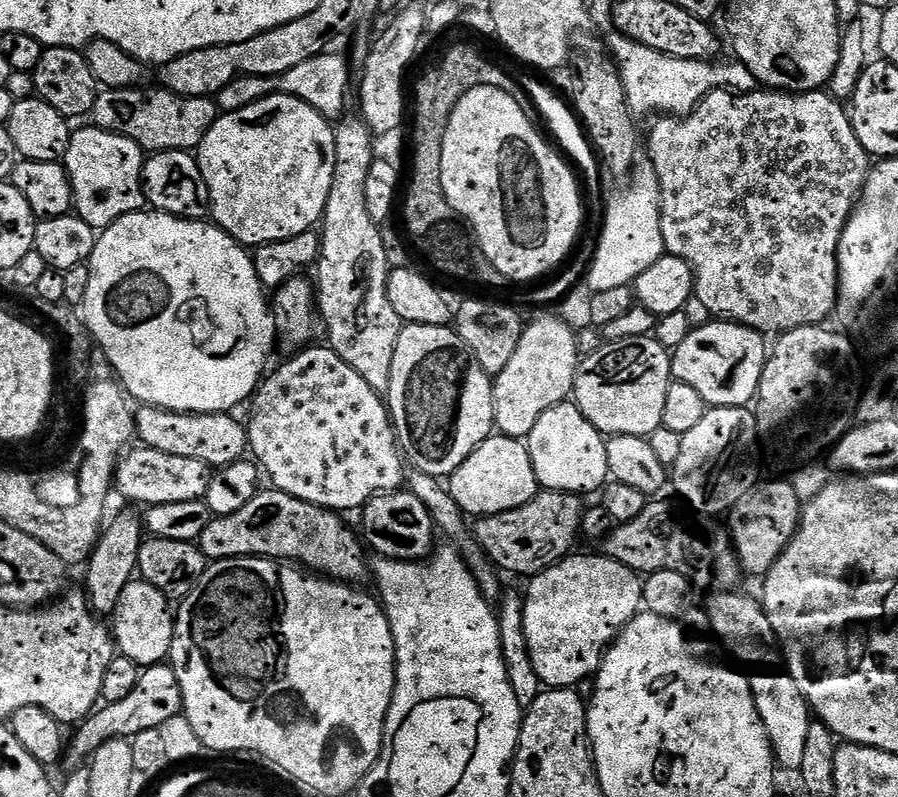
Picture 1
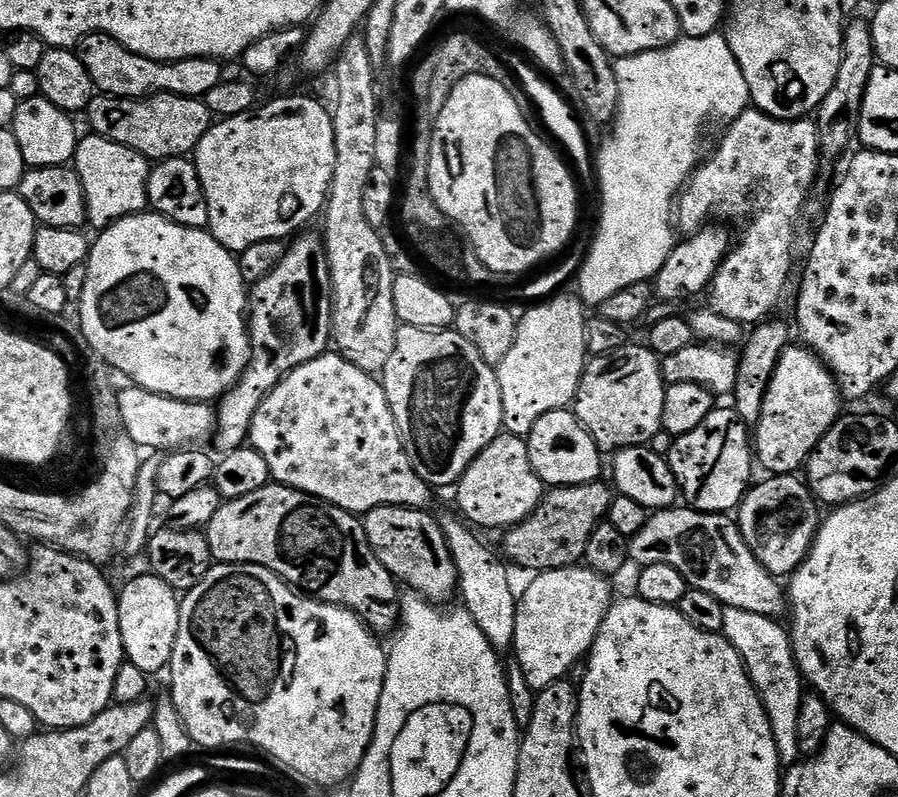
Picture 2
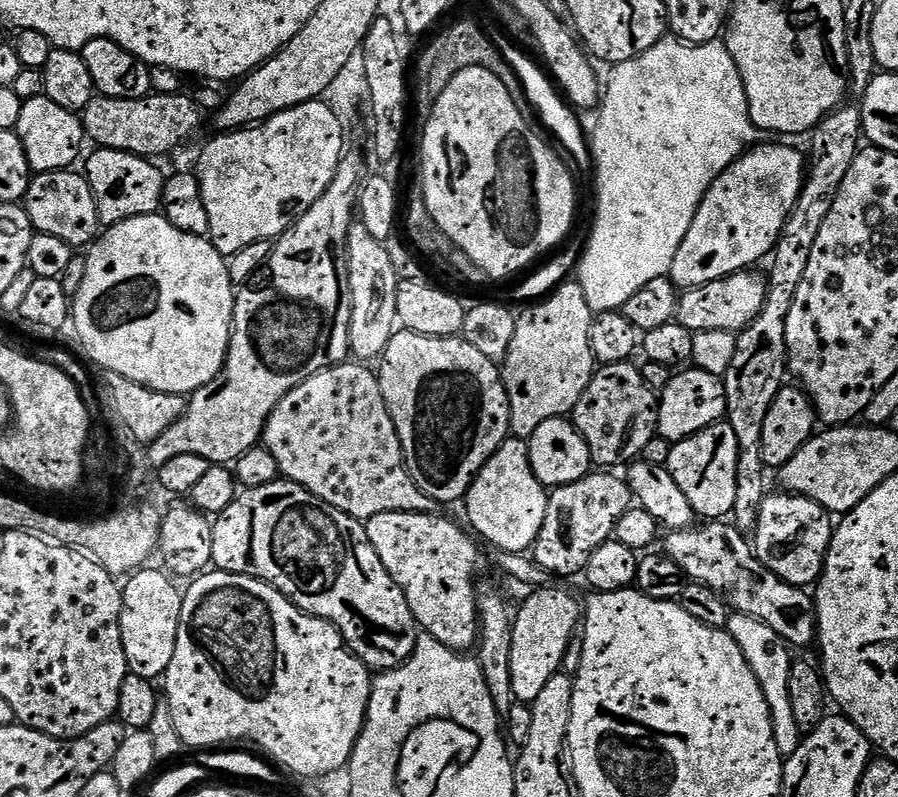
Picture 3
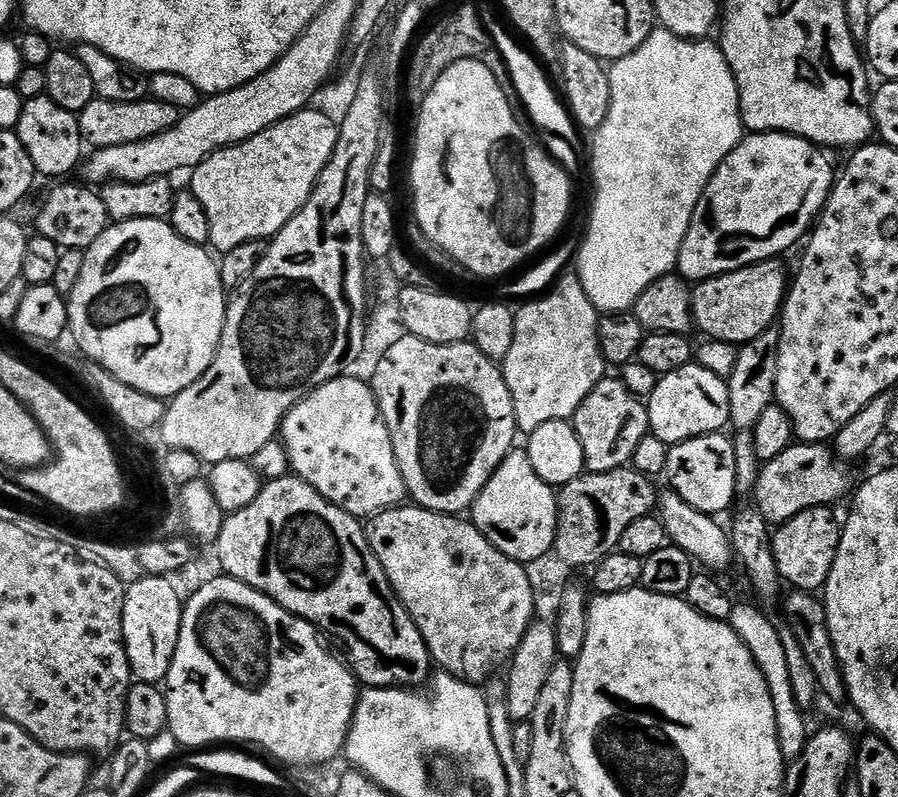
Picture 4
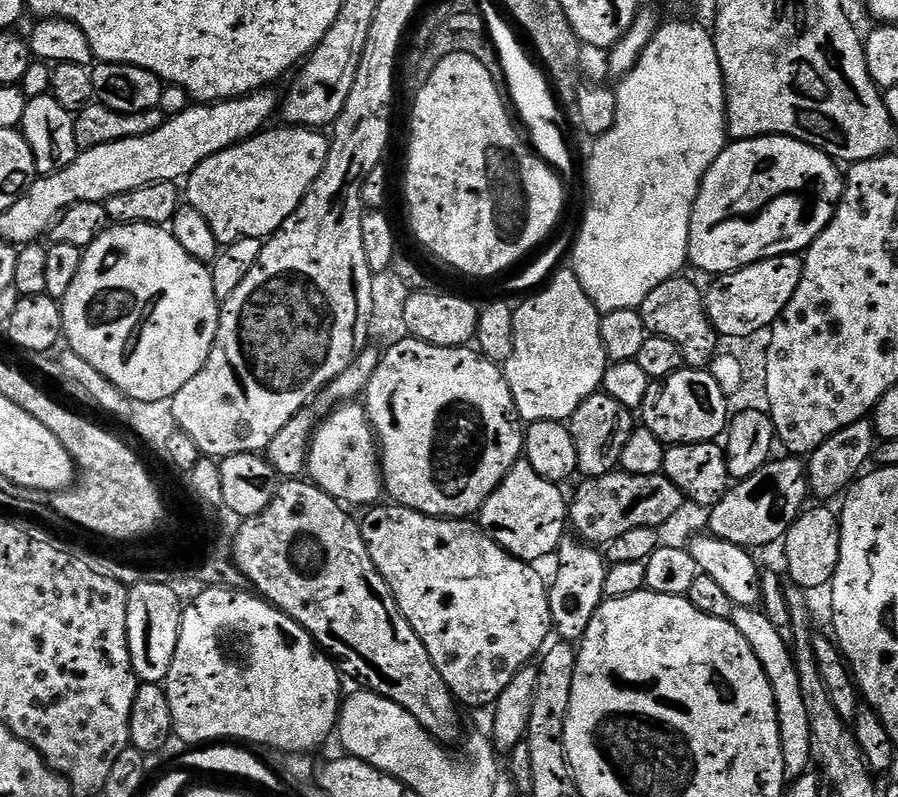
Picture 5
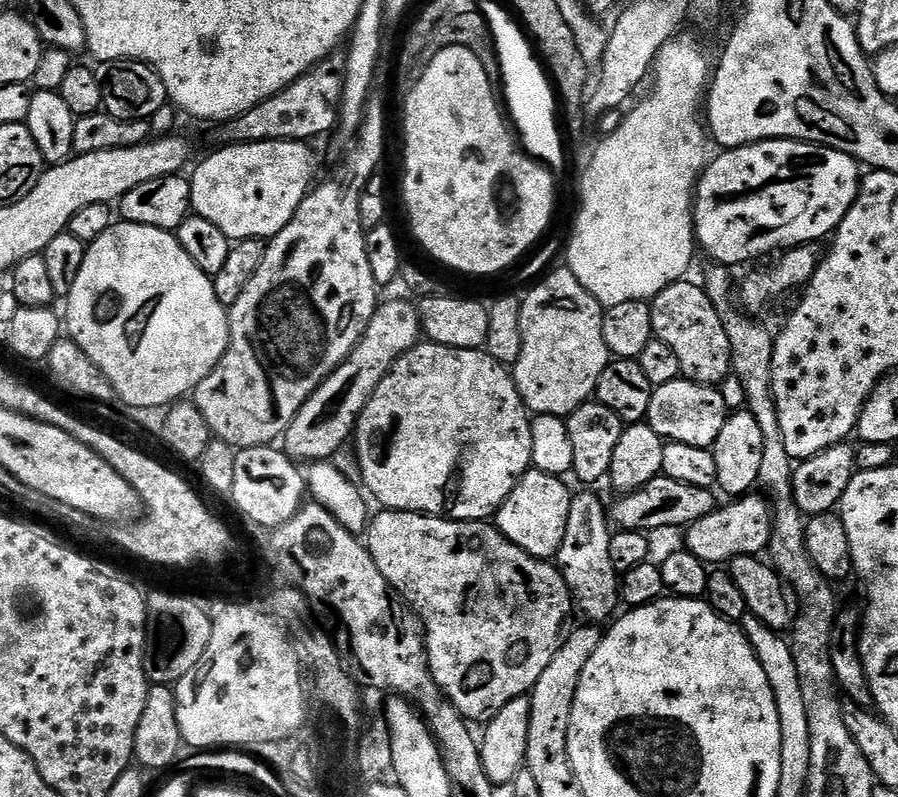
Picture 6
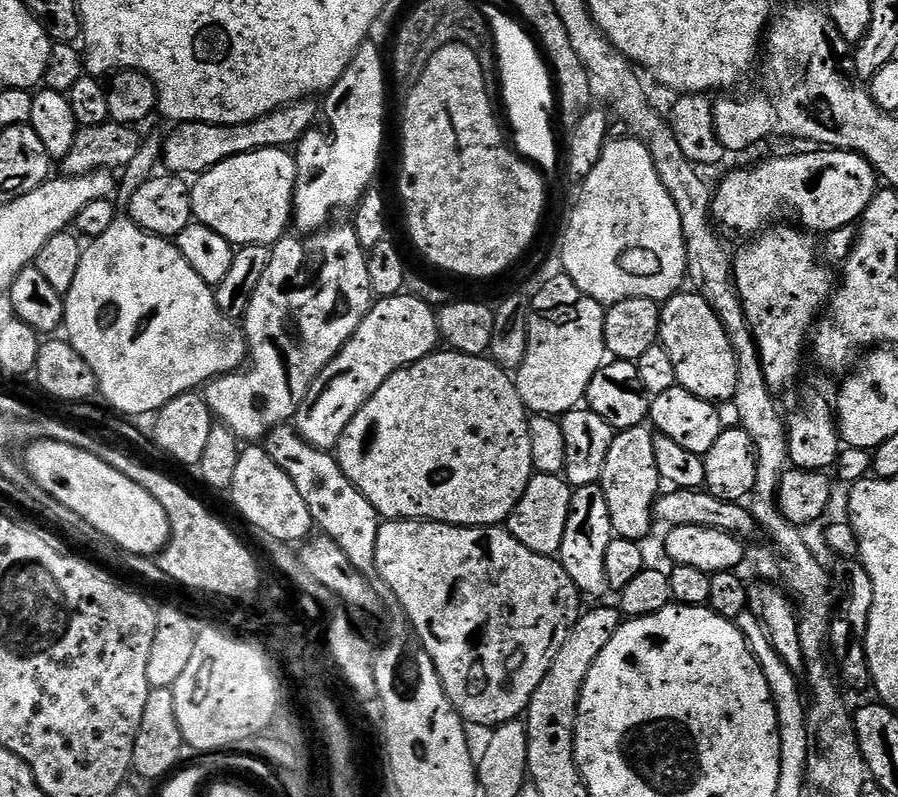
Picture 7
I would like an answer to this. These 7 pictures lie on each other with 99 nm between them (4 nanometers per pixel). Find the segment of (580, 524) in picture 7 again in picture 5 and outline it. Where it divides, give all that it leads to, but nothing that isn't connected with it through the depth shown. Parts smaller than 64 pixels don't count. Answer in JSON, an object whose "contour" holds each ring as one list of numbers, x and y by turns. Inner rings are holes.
{"contour":[[565,538,560,542,560,565,556,568,556,577,550,580,548,601,552,611,552,626,561,641,579,642,586,634,586,626,590,626,590,618,594,618,598,606,606,599,604,587,609,565,605,557,596,552,599,551,593,545,579,538]]}

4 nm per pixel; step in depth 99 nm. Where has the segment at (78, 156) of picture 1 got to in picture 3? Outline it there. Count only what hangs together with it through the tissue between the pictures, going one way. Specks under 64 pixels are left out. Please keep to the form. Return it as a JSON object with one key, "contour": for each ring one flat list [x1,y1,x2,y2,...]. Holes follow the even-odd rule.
{"contour":[[97,147,95,151,82,171,90,182,90,190,94,190,101,225,121,224,130,218,154,216,161,211,166,176,152,165,155,163,151,159,113,148]]}

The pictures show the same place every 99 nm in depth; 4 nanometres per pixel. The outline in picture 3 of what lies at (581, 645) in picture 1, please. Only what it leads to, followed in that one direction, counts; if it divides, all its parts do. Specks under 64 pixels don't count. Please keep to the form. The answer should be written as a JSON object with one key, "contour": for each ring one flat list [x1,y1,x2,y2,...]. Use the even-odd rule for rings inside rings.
{"contour":[[549,586,535,589,514,612,512,649,510,650,510,678,514,694,521,704,531,706,538,693,560,672,566,650,582,624,582,604,564,588]]}

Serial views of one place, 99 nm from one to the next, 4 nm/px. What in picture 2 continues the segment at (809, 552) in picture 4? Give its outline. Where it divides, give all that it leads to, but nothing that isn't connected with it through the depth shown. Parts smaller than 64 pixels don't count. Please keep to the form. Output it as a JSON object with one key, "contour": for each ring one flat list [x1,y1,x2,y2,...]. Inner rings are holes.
{"contour":[[769,475,764,479,768,480,762,481,761,484,753,483,745,492,744,499,740,501,738,509,740,533,742,538,746,538,746,546,750,546,758,562,762,562,762,566,769,574,777,578,788,578,798,570,798,566,802,566,802,562,808,557,808,551,812,548,812,543,816,540,816,532,822,523,822,512,819,512,821,509,818,507,816,497,799,475]]}

